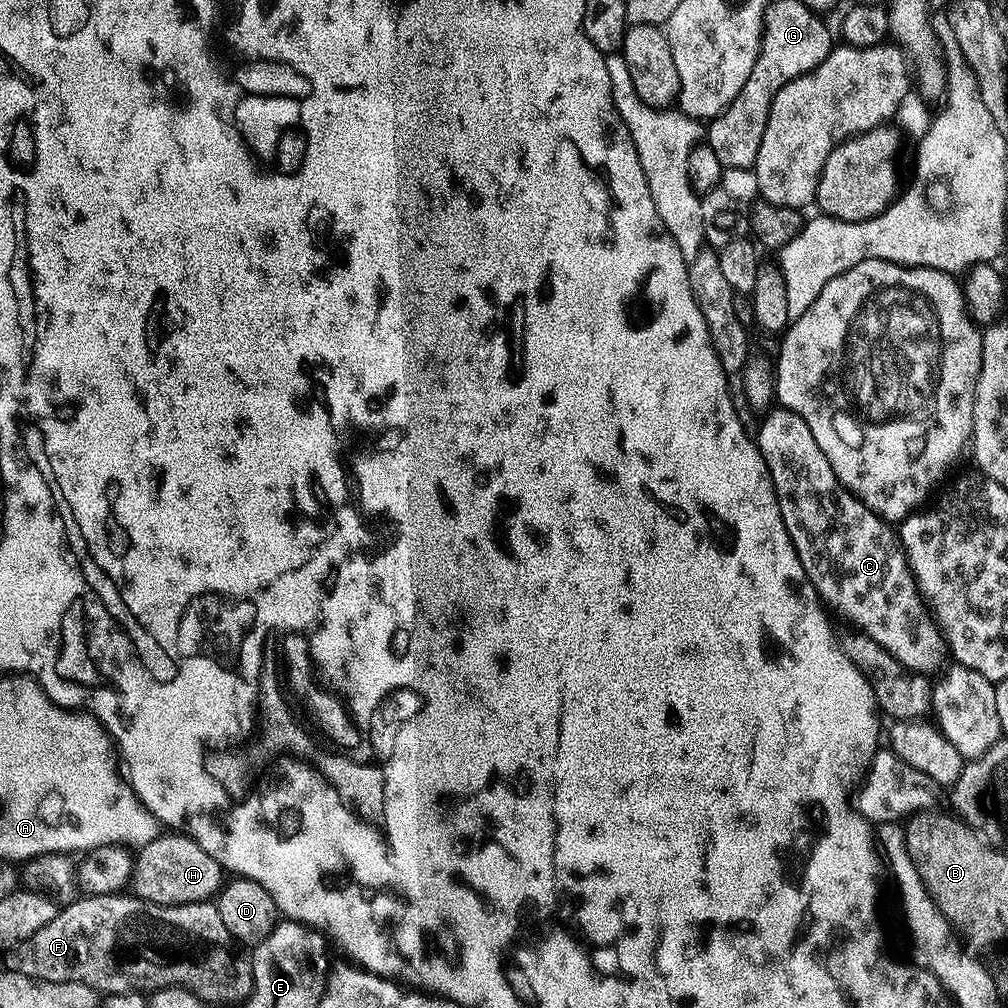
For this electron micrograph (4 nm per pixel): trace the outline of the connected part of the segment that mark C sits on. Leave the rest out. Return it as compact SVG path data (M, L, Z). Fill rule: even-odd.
M776 406L764 417L765 420L760 424L760 433L755 433L754 436L756 446L774 482L778 506L782 510L782 522L786 522L786 530L802 562L802 570L806 570L808 581L816 588L821 601L833 613L836 611L846 623L853 624L856 627L853 629L859 635L874 638L878 646L885 648L899 664L906 666L911 672L939 673L945 667L944 659L949 659L950 651L939 623L934 619L919 585L916 584L916 577L908 564L908 555L900 545L897 529L875 516L848 489L841 488L830 462L826 462L826 454L818 450L818 442L814 442L810 426L806 426L806 422L798 418L798 414L794 414L789 408Z

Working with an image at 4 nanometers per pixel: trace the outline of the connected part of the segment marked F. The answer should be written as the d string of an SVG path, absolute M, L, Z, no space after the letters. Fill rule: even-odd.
M132 894L109 896L81 895L73 904L59 909L56 916L38 934L22 941L7 953L6 966L18 974L46 982L78 982L95 988L100 994L124 994L129 990L141 994L159 992L161 988L185 988L205 1005L243 1005L252 993L252 966L247 959L224 948L226 933L222 914L215 903L147 904Z

